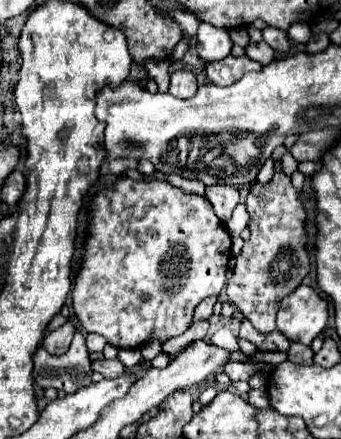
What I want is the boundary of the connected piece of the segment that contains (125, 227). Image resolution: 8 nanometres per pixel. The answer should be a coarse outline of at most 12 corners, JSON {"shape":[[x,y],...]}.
{"shape":[[205,196],[91,198],[71,294],[117,348],[187,330],[227,282]]}

